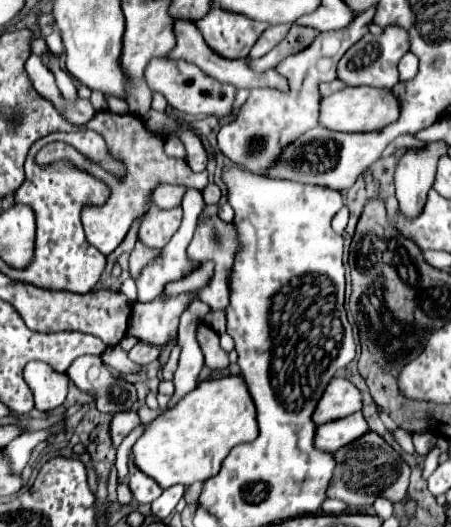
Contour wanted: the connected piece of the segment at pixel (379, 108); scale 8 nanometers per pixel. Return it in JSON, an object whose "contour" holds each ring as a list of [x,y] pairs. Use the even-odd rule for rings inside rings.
{"contour":[[[345,87],[319,103],[319,125],[341,133],[367,133],[379,131],[399,117],[399,103],[391,91],[375,87]]]}

